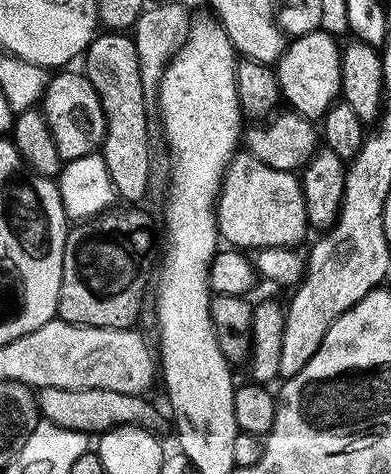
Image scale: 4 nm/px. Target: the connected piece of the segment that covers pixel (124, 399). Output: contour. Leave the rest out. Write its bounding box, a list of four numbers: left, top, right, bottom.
[36,387,162,435]

